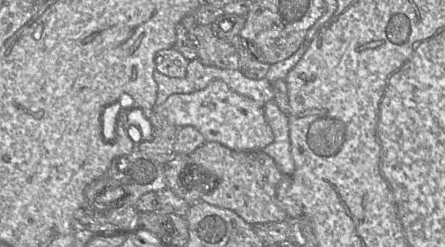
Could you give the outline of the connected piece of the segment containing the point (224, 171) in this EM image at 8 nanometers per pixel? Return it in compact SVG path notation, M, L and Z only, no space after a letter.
M205 142L189 156L194 169L204 173L206 182L216 182L216 190L202 194L202 201L232 210L250 225L282 222L288 218L277 199L277 187L284 174L268 154L263 151L235 151L218 142Z

